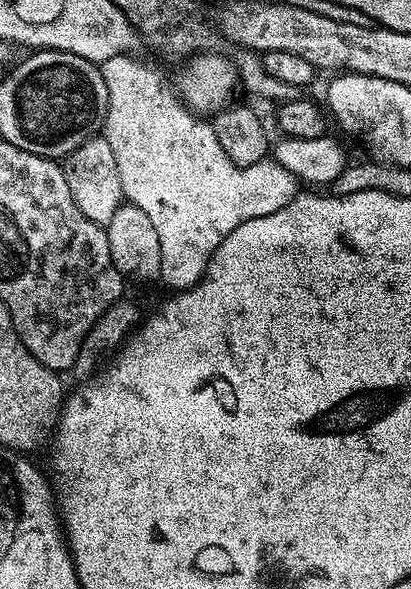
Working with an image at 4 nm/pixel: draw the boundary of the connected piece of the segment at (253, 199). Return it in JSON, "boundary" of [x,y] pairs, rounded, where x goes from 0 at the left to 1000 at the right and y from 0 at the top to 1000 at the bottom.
{"boundary":[[[321,93],[273,95],[241,110],[265,161],[265,183],[255,190],[251,229],[260,241],[270,241],[270,256],[280,260],[280,282],[290,282],[290,309],[307,341],[314,341],[324,333],[426,333],[426,360],[436,360],[440,377],[445,374],[455,377],[455,431],[445,435],[440,448],[426,448],[426,472],[411,472],[404,484],[465,486],[467,482],[482,482],[501,452],[509,448],[509,440],[518,436],[518,428],[533,418],[533,411],[543,411],[543,404],[552,404],[552,397],[562,397],[562,390],[572,390],[572,384],[582,384],[611,370],[640,370],[640,363],[669,363],[669,357],[689,357],[689,350],[698,350],[698,343],[708,343],[727,331],[727,319],[723,319],[727,317],[727,307],[664,268],[647,268],[589,285],[572,275],[562,275],[562,268],[552,268],[552,261],[543,261],[543,248],[533,248],[533,234],[523,234],[516,209],[499,205],[496,211],[489,205],[496,202],[482,200],[462,185],[453,183],[448,175],[426,161],[423,151],[418,156],[392,138],[392,129],[377,117],[360,115],[358,110],[341,109],[338,104],[321,102],[314,95]]]}

